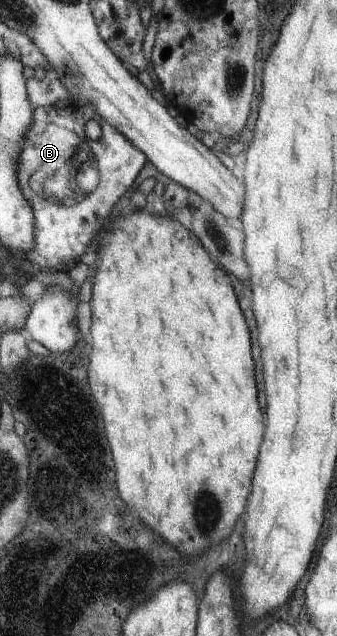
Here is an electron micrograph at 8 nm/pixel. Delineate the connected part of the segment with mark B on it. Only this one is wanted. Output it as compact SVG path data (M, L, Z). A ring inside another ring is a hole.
M69 103L64 109L58 109L55 105L33 109L28 132L16 158L18 186L34 215L34 245L31 251L24 254L23 259L32 264L45 265L45 269L51 271L66 273L71 264L79 262L79 255L83 255L89 245L95 245L103 219L109 216L114 202L131 187L145 161L145 155L132 146L122 133L113 129L89 104L74 106ZM90 119L96 121L101 129L101 136L95 140L89 140L83 133L83 126Z

